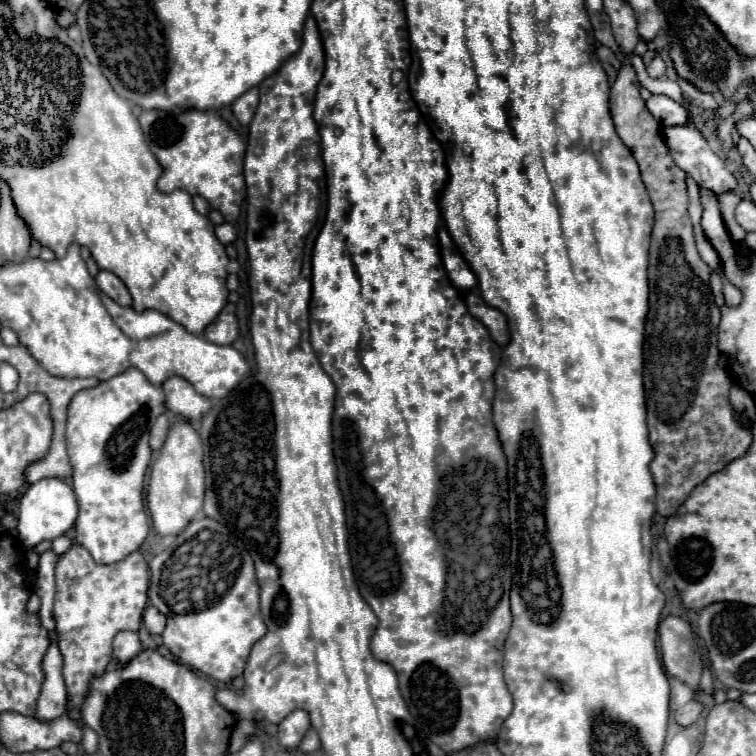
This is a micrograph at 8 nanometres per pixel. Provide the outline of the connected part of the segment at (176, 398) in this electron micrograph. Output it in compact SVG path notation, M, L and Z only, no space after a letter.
M170 376L164 380L162 390L166 394L166 408L186 420L200 420L210 410L210 400L198 394L182 376Z

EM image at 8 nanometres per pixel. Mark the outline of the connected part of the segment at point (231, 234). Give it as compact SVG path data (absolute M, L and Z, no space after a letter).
M224 222L224 224L216 226L216 236L218 236L218 240L220 240L222 244L230 244L230 242L236 240L236 230L234 230L232 224Z

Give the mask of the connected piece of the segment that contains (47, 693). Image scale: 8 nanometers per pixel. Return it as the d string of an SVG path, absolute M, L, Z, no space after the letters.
M58 644L48 646L42 660L44 684L38 696L38 720L54 720L66 712L66 686L62 676L62 656Z

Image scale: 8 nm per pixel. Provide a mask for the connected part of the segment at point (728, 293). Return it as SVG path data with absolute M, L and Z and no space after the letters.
M720 266L716 268L716 272L718 272L718 274L722 276L722 280L724 280L724 298L726 298L726 304L728 304L728 306L738 306L740 300L742 300L742 292L726 280L726 276L724 276L724 272L722 272Z

